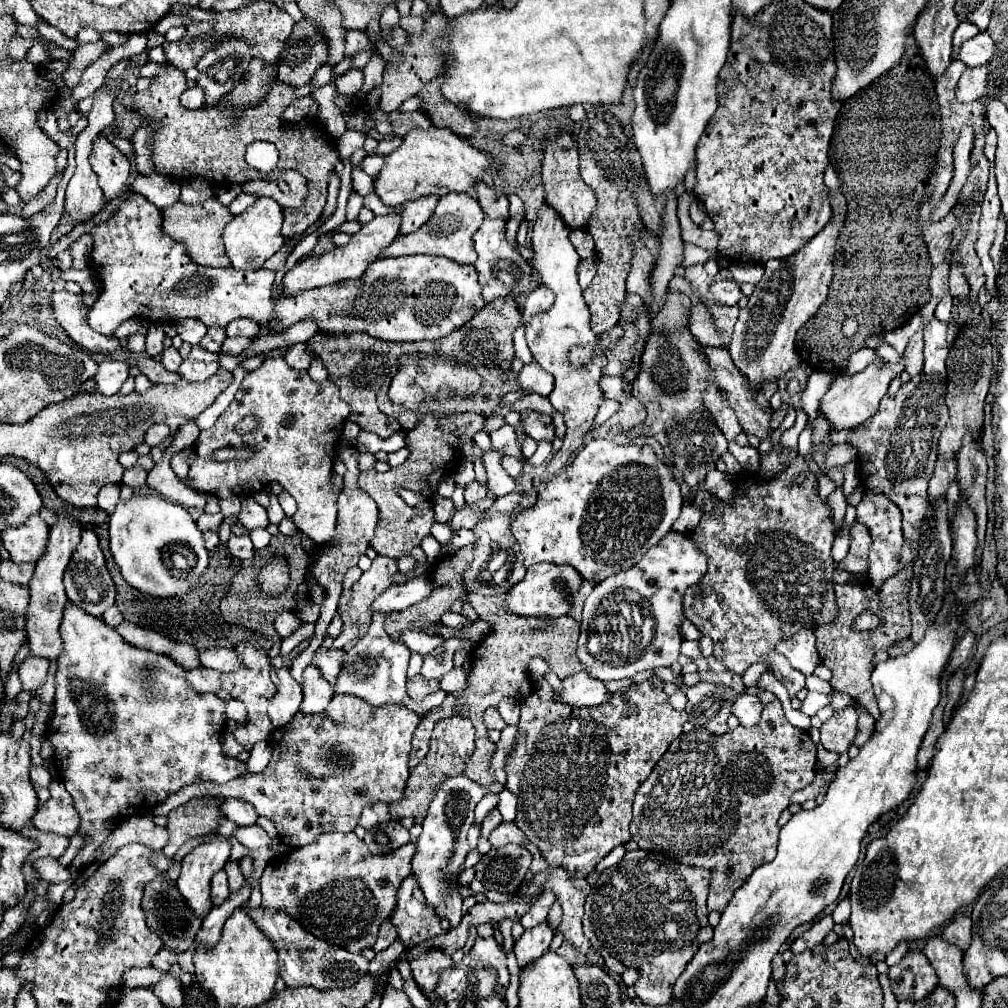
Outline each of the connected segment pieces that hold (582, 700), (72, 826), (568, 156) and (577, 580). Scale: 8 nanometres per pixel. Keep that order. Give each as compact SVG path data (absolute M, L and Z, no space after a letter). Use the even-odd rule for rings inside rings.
M578 672L562 680L562 688L560 692L554 694L554 700L568 704L568 706L584 708L584 706L598 706L604 700L608 700L608 696L610 694L600 680Z
M52 780L48 788L50 788L50 800L38 808L38 814L34 816L34 826L38 826L42 832L74 836L80 828L80 822L72 806L70 794L58 780Z
M558 132L554 136L546 136L544 160L542 160L542 186L546 204L558 212L558 216L564 220L568 228L580 230L588 224L590 212L596 208L596 192L580 178L578 142L572 134Z
M534 564L526 570L524 580L520 580L514 588L506 592L504 610L510 614L520 614L520 616L550 616L550 618L564 616L570 608L572 594L580 588L580 584L582 584L580 574L570 566Z

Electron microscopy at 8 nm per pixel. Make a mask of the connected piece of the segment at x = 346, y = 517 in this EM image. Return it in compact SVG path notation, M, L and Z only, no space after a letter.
M346 472L344 474L344 488L342 488L340 498L338 498L336 536L330 540L326 547L325 545L322 546L321 554L318 554L316 560L310 564L310 574L316 578L316 582L324 590L324 604L322 604L319 618L315 623L314 636L312 636L310 646L308 646L308 648L312 648L312 652L324 642L328 624L332 622L332 618L334 618L334 614L338 610L338 600L340 600L340 594L342 594L344 574L352 566L358 564L358 558L370 546L370 540L374 536L374 528L376 528L376 522L378 522L376 502L366 492L360 492L360 488L356 486L356 476L358 476L358 472Z

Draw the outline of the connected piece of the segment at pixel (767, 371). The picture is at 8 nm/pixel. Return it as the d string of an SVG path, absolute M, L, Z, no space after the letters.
M840 190L830 192L830 206L832 220L816 236L812 236L792 256L782 260L768 260L764 264L766 272L762 280L750 294L746 308L740 310L728 350L736 368L750 380L752 386L760 386L772 378L778 380L790 368L800 366L800 358L794 348L796 332L826 302L828 286L832 280L834 246L846 218L846 198Z

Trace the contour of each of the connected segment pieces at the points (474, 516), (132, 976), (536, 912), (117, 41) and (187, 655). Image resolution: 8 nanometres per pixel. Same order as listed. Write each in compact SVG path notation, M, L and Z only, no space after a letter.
M484 498L484 500L476 502L476 504L466 504L462 510L454 508L454 512L452 512L450 520L448 520L448 526L450 526L452 530L472 528L472 526L476 526L478 518L482 518L484 510L486 510L486 508L490 508L490 506L492 506L492 502L494 502L494 500Z
M148 966L148 968L130 968L124 976L122 976L122 984L128 988L134 986L152 986L162 978L162 972Z
M542 890L540 894L538 894L538 898L532 902L532 906L530 906L530 910L520 918L520 924L526 928L526 930L530 930L534 924L540 924L542 920L546 920L546 914L548 914L548 910L550 910L550 906L552 906L552 902L556 900L556 896L554 896L554 892L552 890Z
M103 32L101 39L110 45L124 45L129 40L129 35L118 32Z
M178 644L178 646L174 646L166 656L172 658L176 664L184 666L186 670L198 666L198 650L194 646L190 646L190 644Z

